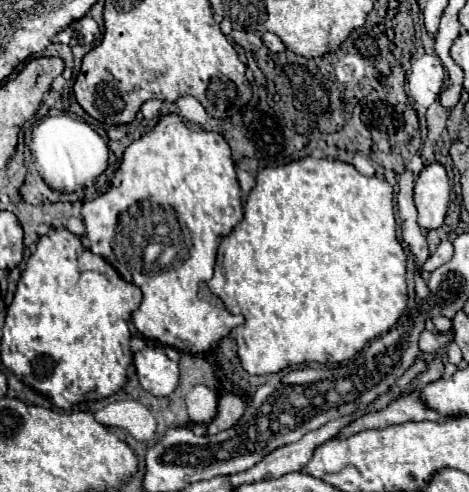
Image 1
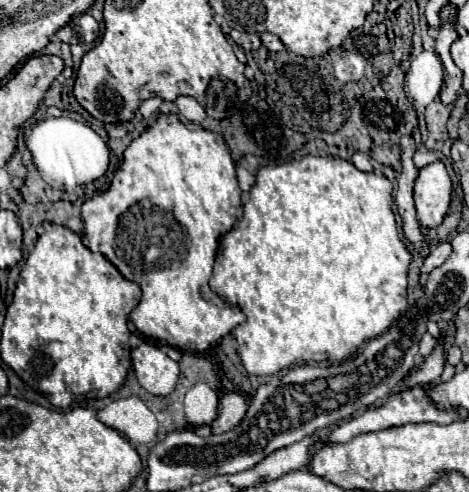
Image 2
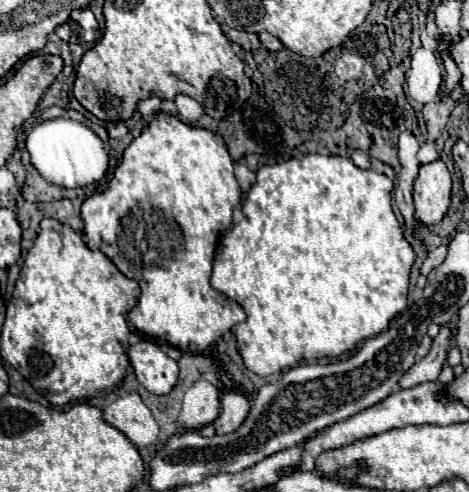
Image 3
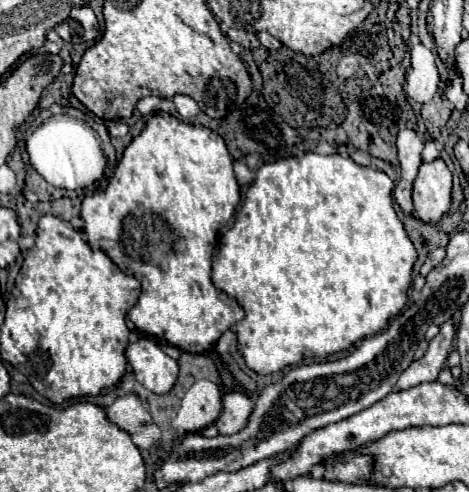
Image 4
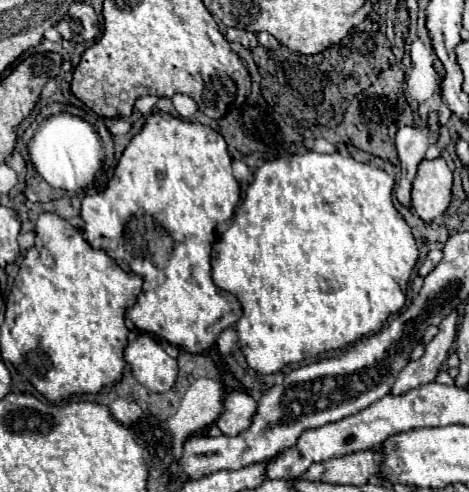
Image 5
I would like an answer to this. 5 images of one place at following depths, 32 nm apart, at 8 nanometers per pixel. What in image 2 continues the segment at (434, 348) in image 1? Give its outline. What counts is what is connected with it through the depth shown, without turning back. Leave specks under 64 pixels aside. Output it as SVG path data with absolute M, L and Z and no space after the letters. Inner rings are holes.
M426 332L420 339L420 342L418 342L419 354L423 356L423 358L425 358L425 356L428 356L436 347L437 342L437 337L434 338L429 332Z

